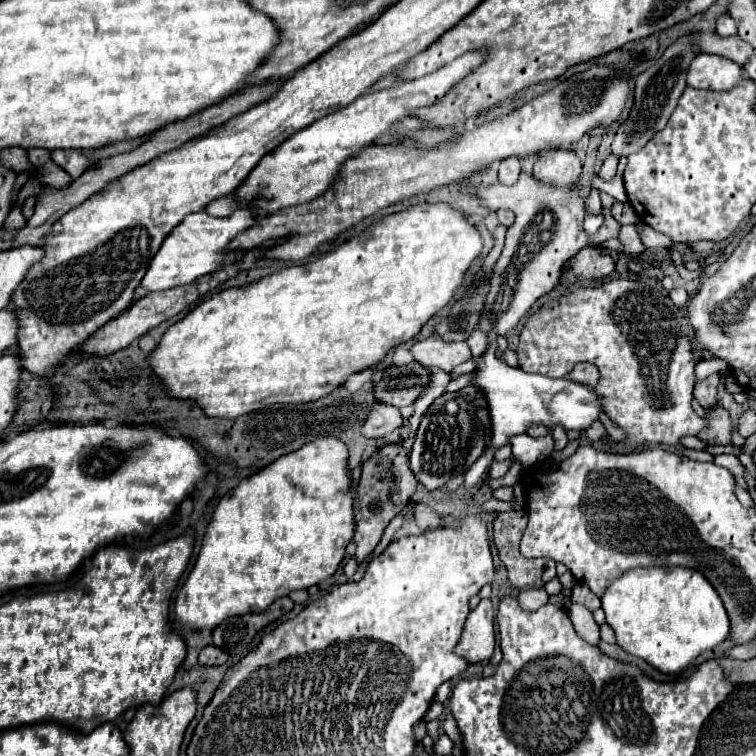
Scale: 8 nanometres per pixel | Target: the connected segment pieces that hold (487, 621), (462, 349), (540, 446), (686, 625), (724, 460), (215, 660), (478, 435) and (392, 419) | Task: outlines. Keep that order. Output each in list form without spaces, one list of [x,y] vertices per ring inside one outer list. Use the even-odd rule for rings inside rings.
[[[482,599],[466,619],[456,653],[466,657],[470,663],[478,663],[492,657],[494,645],[494,605],[490,599]]]
[[[440,337],[418,341],[410,347],[414,359],[424,367],[438,367],[450,373],[454,367],[464,363],[470,355],[466,341],[444,341]]]
[[[552,433],[540,437],[540,439],[534,439],[530,435],[516,435],[512,437],[512,453],[514,457],[522,463],[524,469],[530,469],[538,463],[542,463],[554,449],[554,437]]]
[[[686,567],[626,571],[602,595],[602,609],[606,623],[614,629],[616,643],[660,673],[680,673],[698,655],[724,643],[730,631],[726,609],[714,587],[704,575]]]
[[[716,455],[716,457],[714,457],[714,463],[726,467],[726,469],[732,471],[736,477],[744,477],[744,473],[746,473],[744,465],[740,463],[740,459],[738,459],[736,455]]]
[[[206,645],[198,657],[200,665],[222,665],[226,661],[228,661],[228,655],[224,651],[218,651],[218,647],[214,645]]]
[[[468,385],[462,391],[444,393],[424,413],[420,429],[414,437],[410,453],[410,469],[426,489],[438,489],[450,477],[464,475],[470,465],[486,451],[486,433],[492,431],[492,419],[486,395],[476,385]]]
[[[378,403],[372,413],[368,415],[364,427],[362,427],[362,433],[366,437],[384,437],[388,433],[394,433],[396,429],[400,429],[404,425],[404,417],[400,413],[398,407],[394,405],[388,405],[388,403]]]

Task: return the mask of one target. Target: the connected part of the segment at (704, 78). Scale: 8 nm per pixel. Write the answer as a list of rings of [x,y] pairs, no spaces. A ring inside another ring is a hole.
[[[700,53],[688,69],[688,85],[694,89],[732,91],[742,81],[742,67],[718,55]]]

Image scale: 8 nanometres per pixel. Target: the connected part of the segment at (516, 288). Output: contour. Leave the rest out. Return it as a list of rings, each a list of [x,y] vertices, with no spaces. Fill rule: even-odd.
[[[522,173],[516,185],[508,187],[508,185],[500,185],[498,183],[498,185],[492,185],[488,189],[478,191],[478,195],[484,199],[484,203],[490,209],[506,207],[506,209],[514,211],[514,215],[516,215],[514,225],[506,233],[506,245],[502,249],[502,255],[500,255],[500,259],[494,265],[494,273],[490,277],[490,291],[486,295],[486,303],[484,303],[484,309],[482,309],[478,327],[476,327],[478,331],[484,331],[484,333],[496,331],[498,337],[506,337],[518,325],[518,321],[530,311],[530,307],[542,295],[546,295],[550,289],[554,289],[554,285],[560,279],[562,265],[570,257],[574,257],[582,247],[592,245],[592,241],[590,241],[588,233],[582,227],[582,223],[584,223],[582,195],[578,195],[578,191],[574,191],[574,189],[572,191],[570,189],[560,191],[558,187],[544,185],[544,183],[536,181],[536,179],[532,179],[528,173]]]

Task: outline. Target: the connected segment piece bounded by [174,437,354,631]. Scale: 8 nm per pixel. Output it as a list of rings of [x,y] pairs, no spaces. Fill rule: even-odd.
[[[318,437],[226,493],[208,523],[196,565],[174,601],[176,621],[188,629],[212,631],[234,615],[266,611],[292,589],[308,589],[328,579],[354,535],[346,459],[348,449],[340,439]]]

